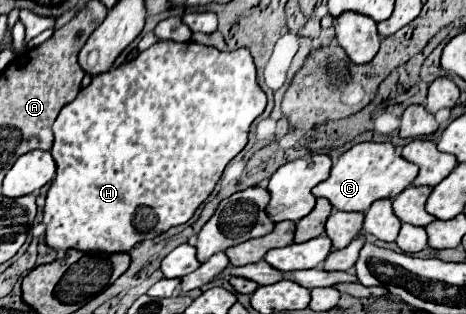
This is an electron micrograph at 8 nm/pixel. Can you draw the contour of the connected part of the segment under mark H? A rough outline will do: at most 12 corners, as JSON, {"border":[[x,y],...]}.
{"border":[[158,40],[54,122],[46,244],[192,218],[266,108],[246,46]]}

